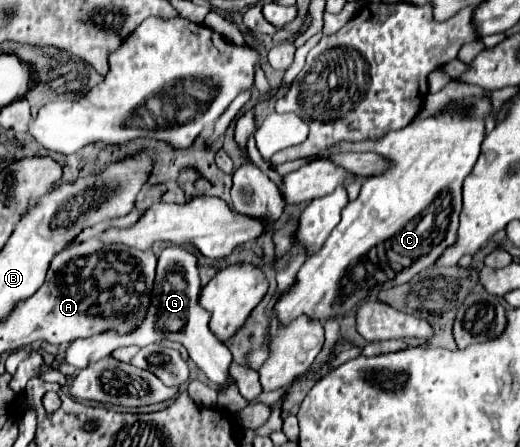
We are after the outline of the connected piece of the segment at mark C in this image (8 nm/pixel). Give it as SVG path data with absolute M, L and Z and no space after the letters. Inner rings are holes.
M459 102L453 104L437 118L413 120L409 126L387 132L377 140L341 141L318 154L318 157L324 157L345 152L379 152L393 160L393 168L363 182L361 194L357 196L357 200L349 202L343 208L341 222L333 228L321 252L307 258L305 264L299 268L295 284L285 294L281 294L273 306L279 326L291 324L299 316L307 316L309 320L319 320L321 316L339 318L345 312L343 306L357 306L369 296L369 292L379 294L381 290L405 284L417 272L429 268L437 260L437 256L441 256L443 248L453 244L457 236L459 212L463 206L463 182L477 162L479 148L485 138L483 120L469 118L457 112L459 106Z

